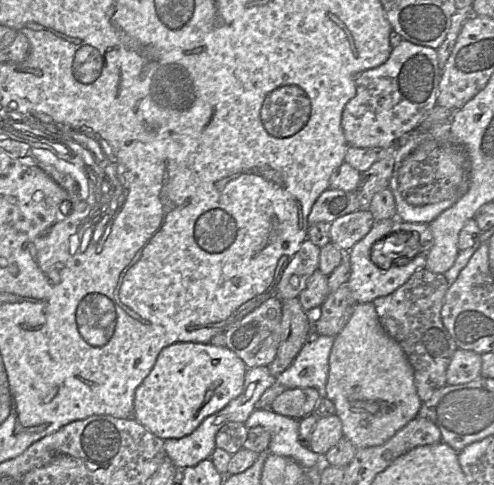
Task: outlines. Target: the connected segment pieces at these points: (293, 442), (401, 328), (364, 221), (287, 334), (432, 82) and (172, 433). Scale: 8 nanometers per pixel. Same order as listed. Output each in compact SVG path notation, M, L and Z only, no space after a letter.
M265 408L254 409L244 424L247 429L262 426L270 432L270 454L291 457L304 469L308 469L314 467L323 456L299 443L299 420Z
M423 268L391 294L372 301L382 327L398 342L413 367L415 387L422 402L447 385L446 371L458 349L440 314L449 286L443 274Z
M356 210L331 222L330 241L342 251L350 250L374 225L369 210Z
M298 297L282 303L281 341L276 357L268 365L276 377L294 361L303 345L311 338L311 315L306 312Z
M403 39L385 63L356 77L356 95L345 105L341 120L347 144L382 149L417 129L437 105L440 78L437 50Z
M176 342L174 344L171 344L161 350L151 372L136 389L134 395L133 418L135 418L140 424L142 424L155 436L163 440L171 438L179 439L187 436L191 434L205 418L221 410L241 393L247 369L248 368L243 360L227 346L215 346L210 343L198 342Z

